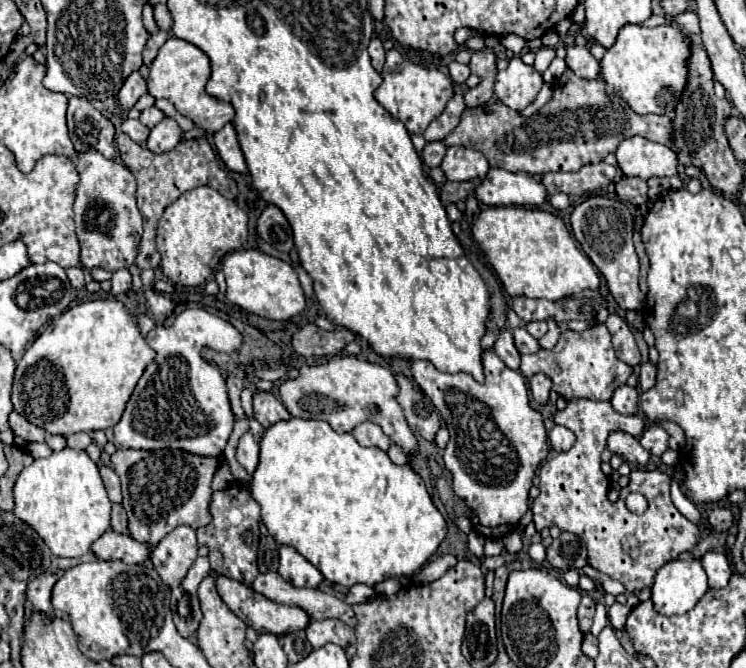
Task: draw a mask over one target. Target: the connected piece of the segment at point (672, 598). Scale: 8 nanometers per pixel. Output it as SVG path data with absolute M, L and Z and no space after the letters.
M700 559L670 561L654 577L652 601L662 615L680 615L690 611L708 591L706 571Z

